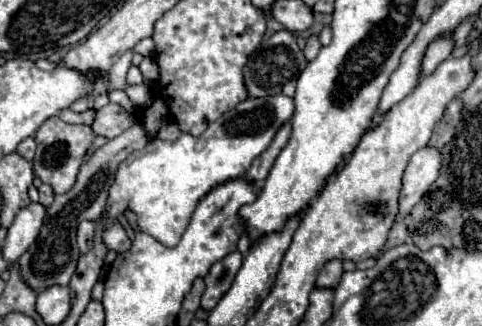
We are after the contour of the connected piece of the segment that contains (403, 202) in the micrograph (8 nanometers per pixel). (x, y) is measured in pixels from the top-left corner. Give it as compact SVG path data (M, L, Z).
M425 146L415 152L405 168L403 190L399 198L399 216L397 220L411 212L411 208L425 196L429 186L437 180L441 168L441 150L433 146Z

